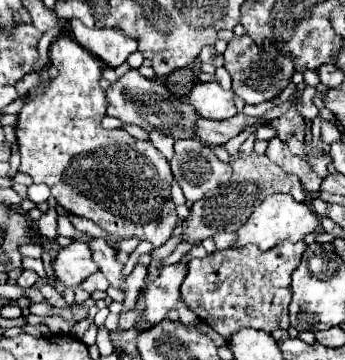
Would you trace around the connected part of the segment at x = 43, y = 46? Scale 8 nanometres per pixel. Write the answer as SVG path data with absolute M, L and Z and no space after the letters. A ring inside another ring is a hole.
M54 28L40 38L38 42L39 59L32 71L41 71L49 63L49 49L52 42L59 36L59 30Z

